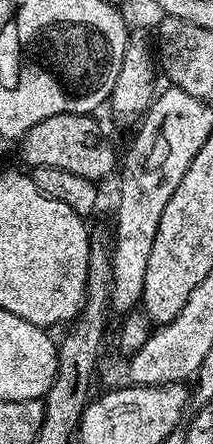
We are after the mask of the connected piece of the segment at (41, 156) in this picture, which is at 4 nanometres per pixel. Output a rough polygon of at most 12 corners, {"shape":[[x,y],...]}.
{"shape":[[59,114],[18,142],[25,167],[99,183],[117,169],[92,114]]}

